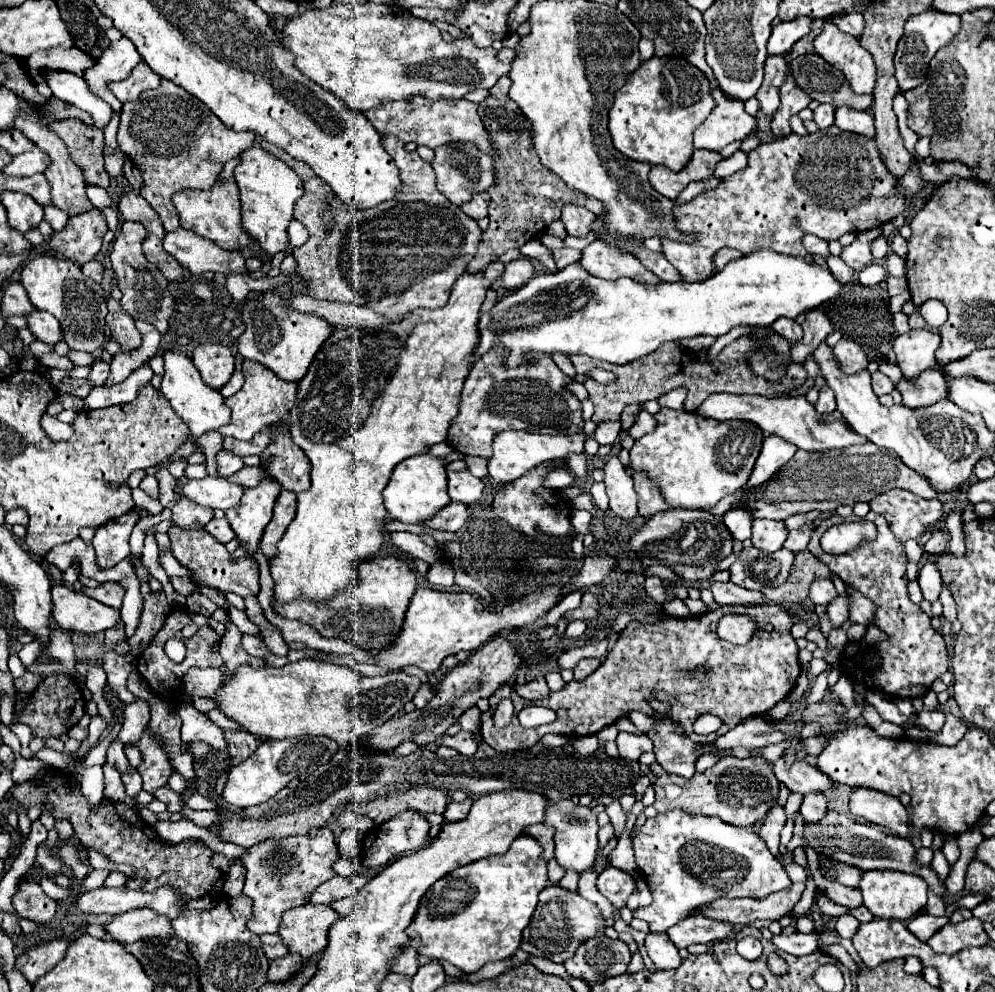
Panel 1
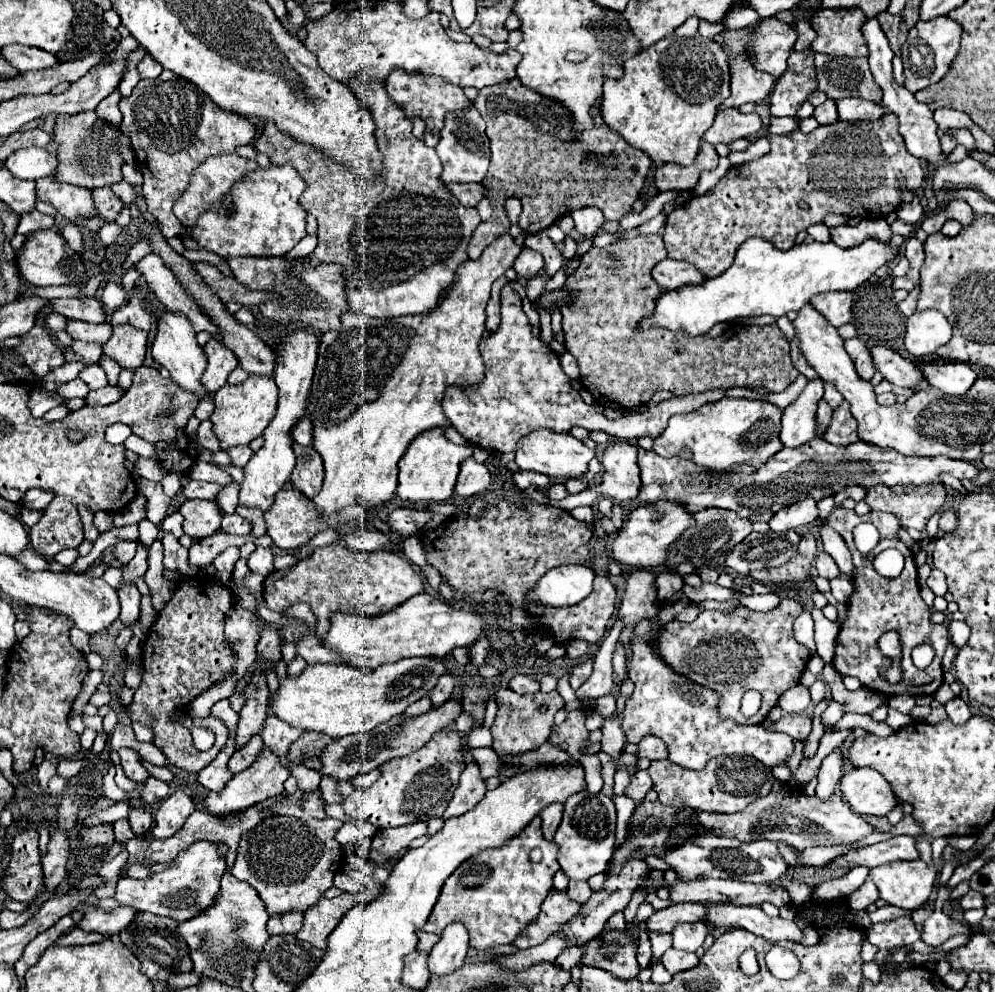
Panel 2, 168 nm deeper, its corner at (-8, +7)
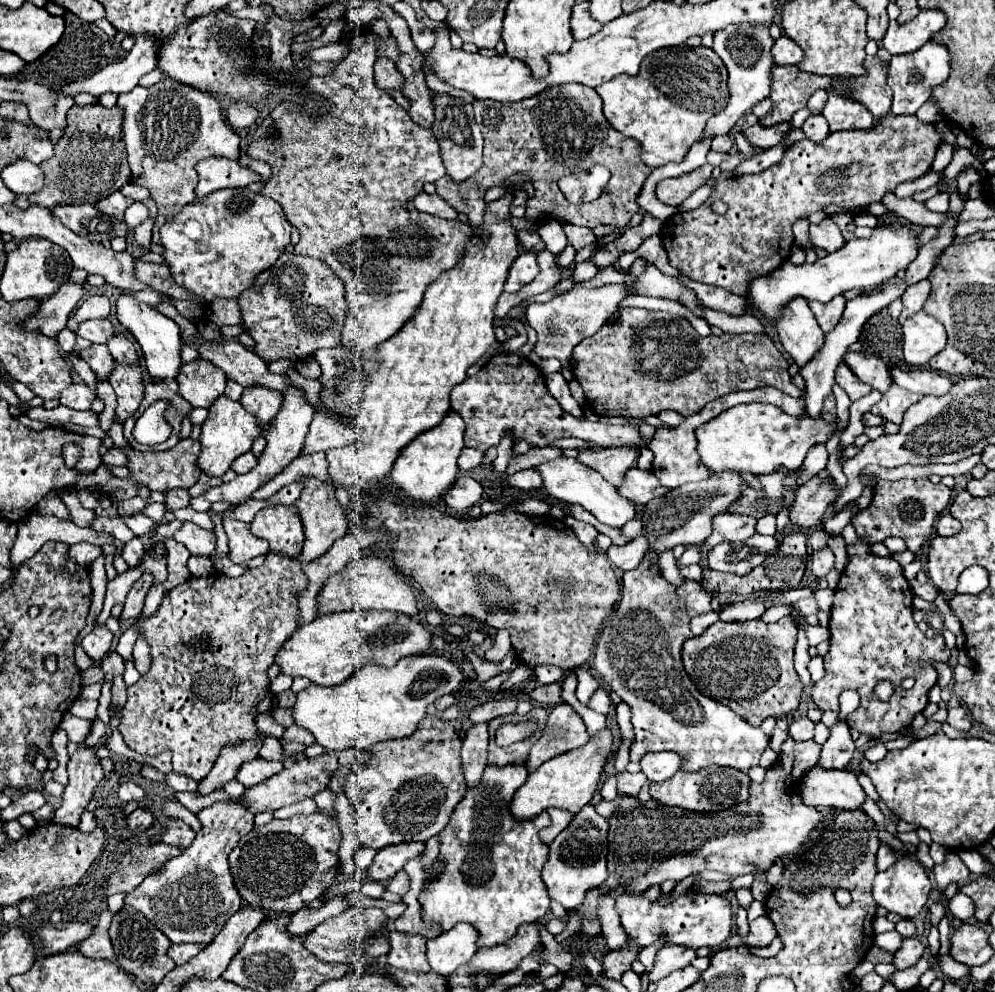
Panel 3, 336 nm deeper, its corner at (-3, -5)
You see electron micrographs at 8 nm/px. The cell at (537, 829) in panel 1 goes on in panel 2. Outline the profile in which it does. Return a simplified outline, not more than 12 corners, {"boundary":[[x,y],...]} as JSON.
{"boundary":[[561,803],[545,807],[539,813],[543,835],[553,841],[561,823]]}

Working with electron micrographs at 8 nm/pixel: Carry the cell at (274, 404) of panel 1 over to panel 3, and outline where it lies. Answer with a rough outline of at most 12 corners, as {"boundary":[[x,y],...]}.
{"boundary":[[218,397],[202,423],[198,467],[222,477],[252,449],[258,421]]}

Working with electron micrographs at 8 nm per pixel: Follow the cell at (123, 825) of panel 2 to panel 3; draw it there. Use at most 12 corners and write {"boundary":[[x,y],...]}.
{"boundary":[[104,911],[94,935],[80,943],[80,953],[92,959],[114,959],[108,937],[110,911]]}

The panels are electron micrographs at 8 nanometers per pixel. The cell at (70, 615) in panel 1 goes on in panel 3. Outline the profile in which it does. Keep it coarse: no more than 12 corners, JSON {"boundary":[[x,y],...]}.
{"boundary":[[94,627],[82,639],[82,649],[92,661],[102,661],[110,651],[112,633]]}

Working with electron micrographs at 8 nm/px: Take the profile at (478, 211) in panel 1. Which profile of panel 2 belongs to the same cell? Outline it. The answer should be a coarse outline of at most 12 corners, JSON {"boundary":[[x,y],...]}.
{"boundary":[[447,185],[447,189],[465,205],[477,207],[485,197],[485,187]]}

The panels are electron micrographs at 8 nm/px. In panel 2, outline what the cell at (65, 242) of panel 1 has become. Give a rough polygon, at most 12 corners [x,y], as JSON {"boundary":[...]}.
{"boundary":[[107,187],[93,189],[97,215],[115,221],[123,201]]}

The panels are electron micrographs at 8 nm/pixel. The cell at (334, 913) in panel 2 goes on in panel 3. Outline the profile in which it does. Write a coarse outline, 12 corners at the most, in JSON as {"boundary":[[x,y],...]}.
{"boundary":[[350,907],[304,945],[322,961],[368,969],[390,951],[382,909]]}

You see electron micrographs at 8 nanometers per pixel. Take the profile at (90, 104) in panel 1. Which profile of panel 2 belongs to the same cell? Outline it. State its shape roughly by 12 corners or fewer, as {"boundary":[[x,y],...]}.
{"boundary":[[7,45],[3,55],[19,71],[59,65],[55,53]]}

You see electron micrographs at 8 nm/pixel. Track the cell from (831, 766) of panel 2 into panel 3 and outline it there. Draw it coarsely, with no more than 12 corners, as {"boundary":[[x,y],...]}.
{"boundary":[[846,715],[830,727],[820,765],[844,769],[854,757]]}

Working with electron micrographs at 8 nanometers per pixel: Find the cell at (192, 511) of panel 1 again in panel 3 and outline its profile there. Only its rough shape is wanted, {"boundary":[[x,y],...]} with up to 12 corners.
{"boundary":[[190,521],[174,533],[192,555],[210,557],[216,535]]}

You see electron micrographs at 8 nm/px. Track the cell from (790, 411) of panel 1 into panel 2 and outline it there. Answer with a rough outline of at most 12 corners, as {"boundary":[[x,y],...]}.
{"boundary":[[847,401],[833,411],[821,437],[833,445],[859,441]]}

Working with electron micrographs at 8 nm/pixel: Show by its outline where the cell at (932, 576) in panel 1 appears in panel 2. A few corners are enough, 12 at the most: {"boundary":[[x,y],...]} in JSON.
{"boundary":[[933,569],[927,585],[939,595],[947,593],[945,577],[939,569]]}

